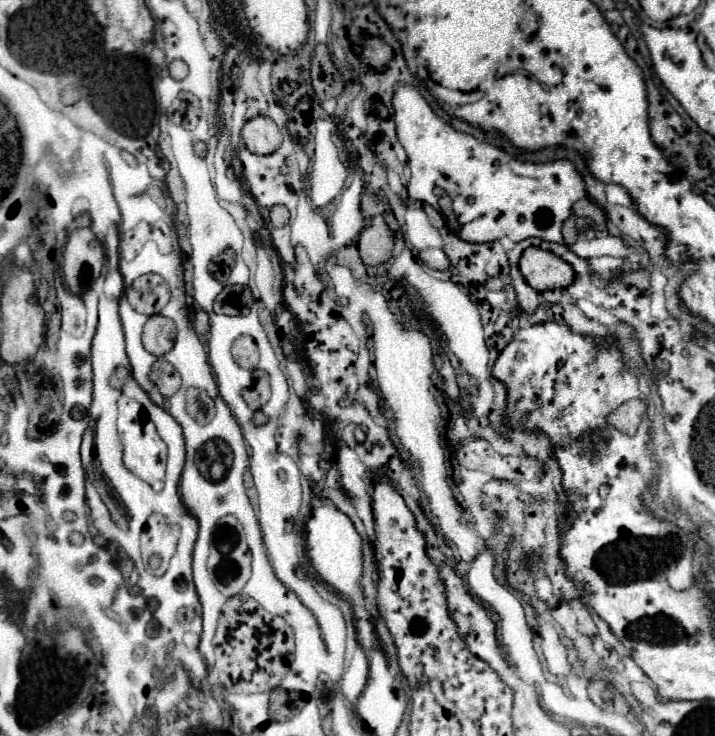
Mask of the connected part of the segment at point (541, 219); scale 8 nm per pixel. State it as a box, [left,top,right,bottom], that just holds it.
[392,85,586,243]

